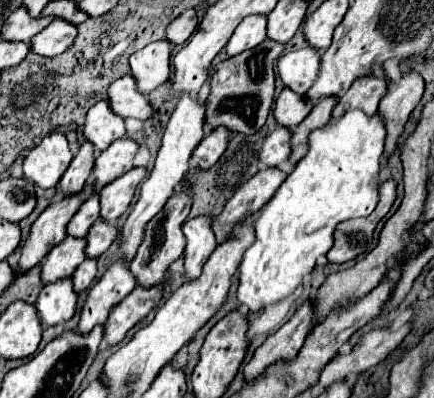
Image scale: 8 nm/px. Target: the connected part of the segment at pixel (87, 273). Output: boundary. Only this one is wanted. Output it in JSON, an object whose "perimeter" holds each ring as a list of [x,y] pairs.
{"perimeter":[[[86,259],[72,275],[72,281],[74,281],[74,289],[76,291],[84,291],[92,285],[94,277],[96,277],[96,271],[98,271],[98,259]]]}

